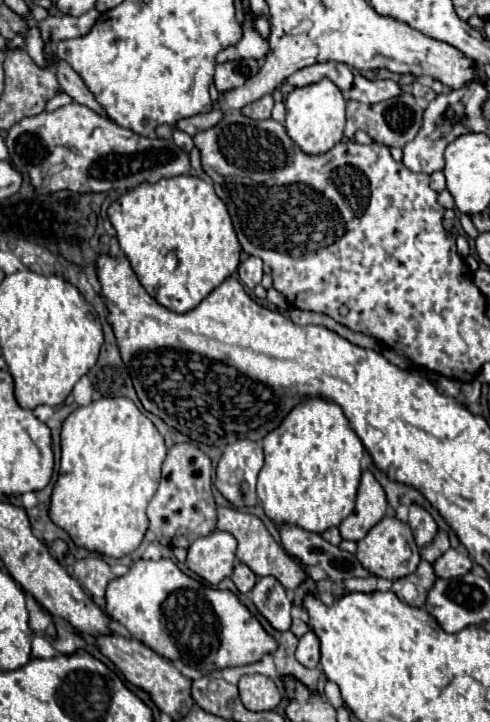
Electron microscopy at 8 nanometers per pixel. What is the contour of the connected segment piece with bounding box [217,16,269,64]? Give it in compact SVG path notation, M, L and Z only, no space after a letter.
M247 16L245 22L243 22L243 38L235 46L229 46L229 48L219 52L217 64L231 62L231 60L241 60L241 58L255 58L255 60L259 60L259 58L267 56L269 44L267 44L267 40L261 40L261 36L253 30L251 18L253 16Z

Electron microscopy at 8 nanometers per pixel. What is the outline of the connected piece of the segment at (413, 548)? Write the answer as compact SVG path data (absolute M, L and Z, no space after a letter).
M385 516L379 524L375 524L369 530L369 534L357 542L357 554L355 556L371 574L375 574L379 578L387 578L387 580L399 580L399 578L409 576L411 572L415 572L415 568L421 562L421 552L413 540L411 528L395 516L391 516L391 518Z

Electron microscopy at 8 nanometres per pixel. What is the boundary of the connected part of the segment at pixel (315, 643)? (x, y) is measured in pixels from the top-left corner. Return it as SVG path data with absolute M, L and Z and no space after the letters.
M309 630L297 646L297 660L305 666L305 668L317 668L319 666L319 638Z

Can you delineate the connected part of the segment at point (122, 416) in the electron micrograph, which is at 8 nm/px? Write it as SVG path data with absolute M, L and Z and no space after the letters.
M101 398L89 406L77 408L67 416L61 430L61 470L51 496L51 520L67 530L73 542L81 548L113 558L131 554L149 528L145 510L159 486L165 456L167 448L163 436L129 398Z

